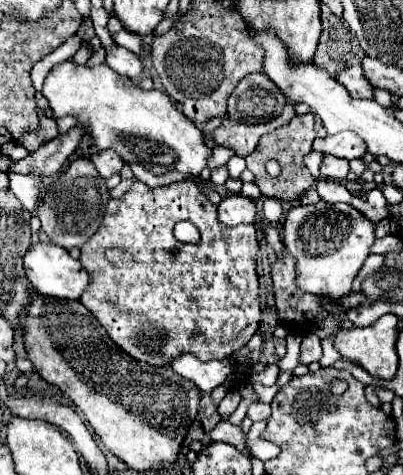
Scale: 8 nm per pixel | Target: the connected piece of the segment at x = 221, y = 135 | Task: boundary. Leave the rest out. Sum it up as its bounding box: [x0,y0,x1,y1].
[211,101,295,157]

